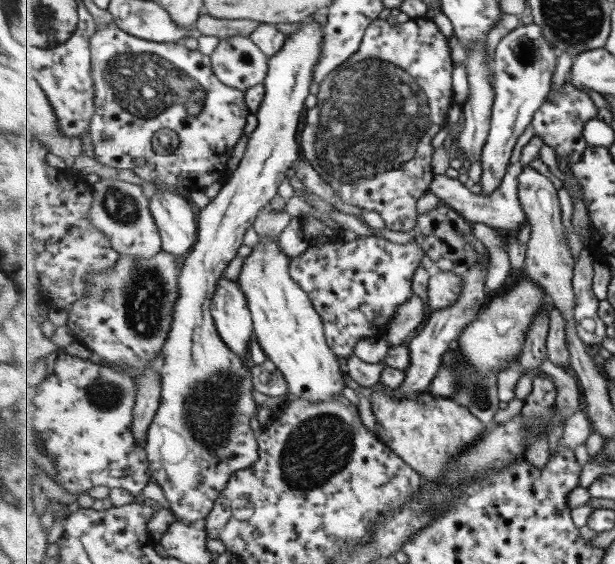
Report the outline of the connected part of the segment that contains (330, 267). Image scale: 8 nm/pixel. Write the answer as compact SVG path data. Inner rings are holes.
M374 236L357 237L352 242L344 242L340 237L328 244L306 248L302 255L292 258L291 275L308 292L315 309L323 317L327 342L341 359L354 355L356 344L366 338L382 338L391 327L392 319L403 304L414 296L413 279L424 258L423 248L417 242L400 245Z

